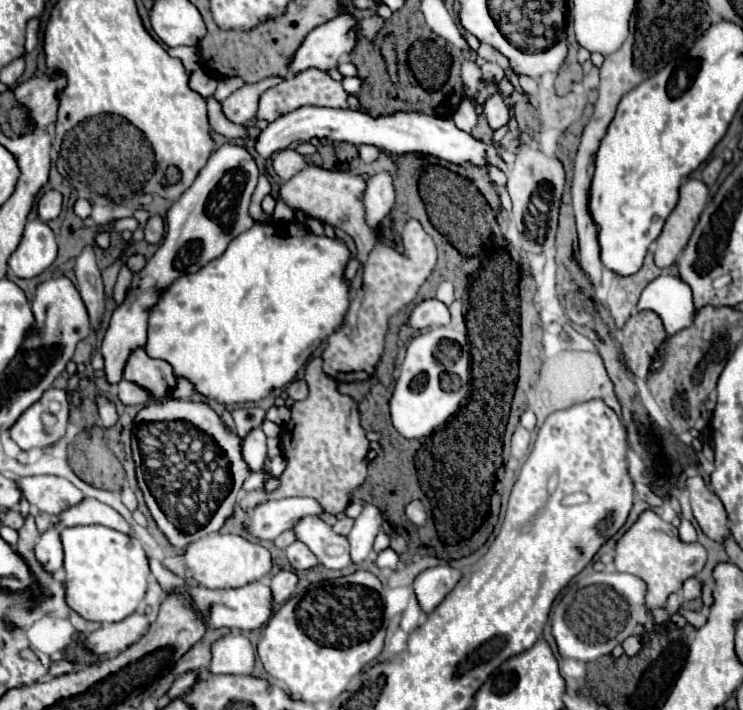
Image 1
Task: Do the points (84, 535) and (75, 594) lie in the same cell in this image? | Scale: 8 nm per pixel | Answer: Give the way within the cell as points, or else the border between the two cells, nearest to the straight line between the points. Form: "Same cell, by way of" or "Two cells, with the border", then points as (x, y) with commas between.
Same cell, by way of (95, 567)

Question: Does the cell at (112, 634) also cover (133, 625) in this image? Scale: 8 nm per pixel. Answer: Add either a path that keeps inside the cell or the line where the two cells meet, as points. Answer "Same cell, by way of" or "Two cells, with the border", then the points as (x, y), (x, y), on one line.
Same cell, by way of (124, 633)

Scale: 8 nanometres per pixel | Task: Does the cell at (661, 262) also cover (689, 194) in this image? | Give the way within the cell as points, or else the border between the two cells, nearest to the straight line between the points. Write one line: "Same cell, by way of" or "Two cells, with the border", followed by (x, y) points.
Same cell, by way of (679, 228)

